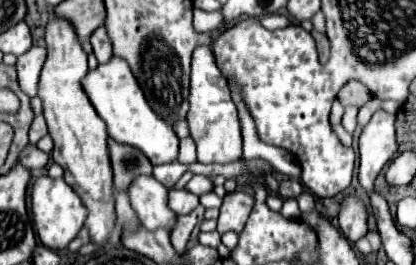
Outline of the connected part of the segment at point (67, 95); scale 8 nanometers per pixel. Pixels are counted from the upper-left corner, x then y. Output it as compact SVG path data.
M49 16L45 26L47 60L39 76L39 98L43 102L43 116L49 126L49 136L55 142L51 152L53 160L65 168L65 182L79 194L89 210L85 228L91 234L91 242L105 242L115 226L115 196L113 196L113 172L107 150L105 122L91 106L87 94L81 88L81 78L89 72L87 54L81 48L73 24L63 16Z

